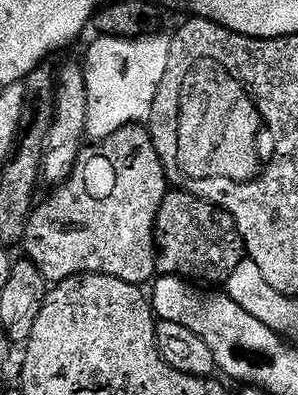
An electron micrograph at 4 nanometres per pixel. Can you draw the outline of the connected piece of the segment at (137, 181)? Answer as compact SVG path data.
M144 124L122 126L122 130L114 130L114 134L110 134L110 138L93 143L91 146L93 148L88 148L89 146L81 147L80 157L76 160L74 170L68 175L67 180L63 184L55 185L51 189L52 196L46 197L41 205L39 203L36 207L33 207L32 217L28 219L28 225L24 231L22 241L22 249L24 248L23 255L35 264L37 270L49 282L68 280L72 276L84 276L89 272L90 274L102 274L110 278L122 278L122 282L130 282L131 284L139 284L141 286L147 285L157 275L156 219L158 218L158 210L162 206L166 194L170 191L170 183L166 173L164 173L158 150L155 149L151 134Z

